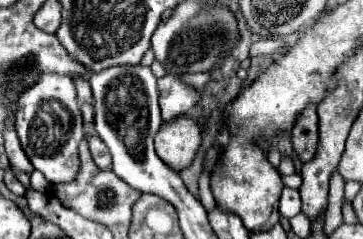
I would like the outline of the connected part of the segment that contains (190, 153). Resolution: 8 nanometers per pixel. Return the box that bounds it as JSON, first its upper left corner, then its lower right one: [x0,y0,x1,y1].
[154,116,200,172]

